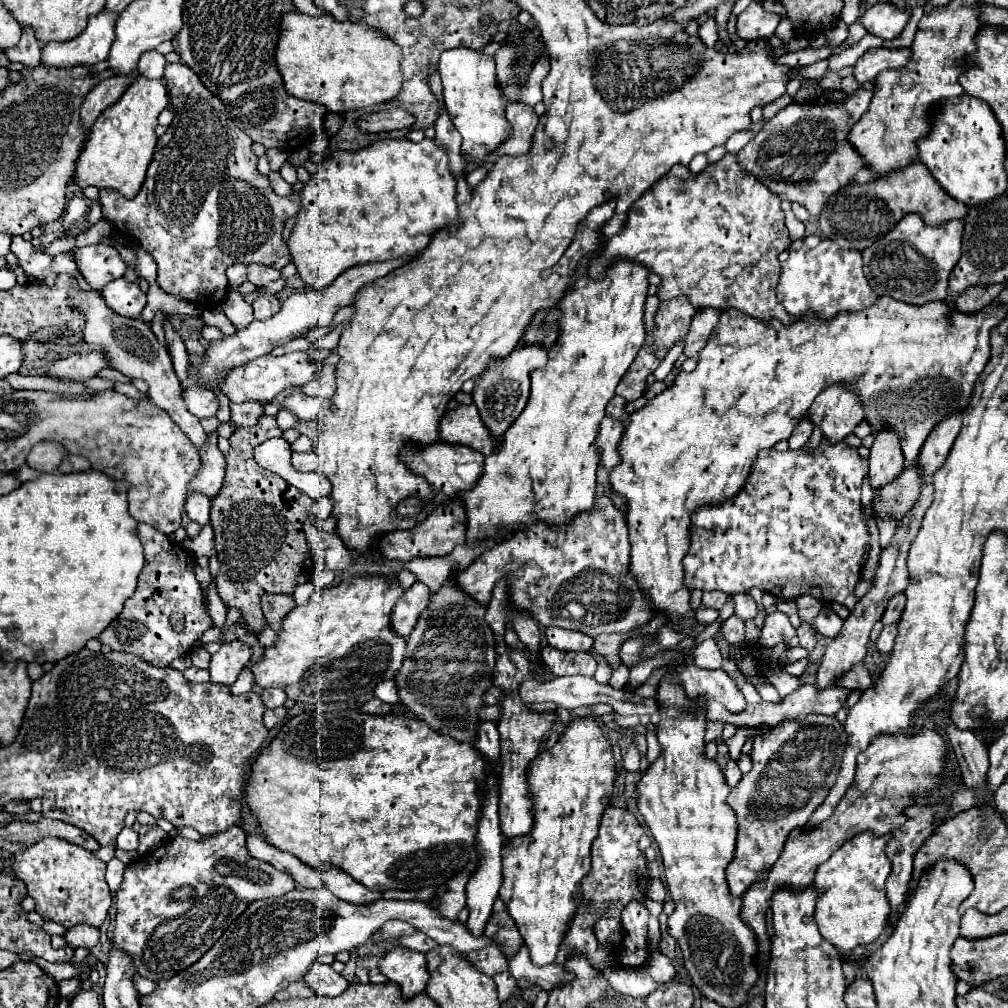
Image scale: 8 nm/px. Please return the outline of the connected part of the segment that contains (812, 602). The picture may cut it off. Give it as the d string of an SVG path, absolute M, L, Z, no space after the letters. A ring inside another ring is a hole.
M800 596L800 598L796 600L796 604L798 604L800 620L802 620L802 622L808 622L808 624L812 624L812 620L818 616L818 612L820 612L820 608L822 608L820 600L816 600L814 596Z

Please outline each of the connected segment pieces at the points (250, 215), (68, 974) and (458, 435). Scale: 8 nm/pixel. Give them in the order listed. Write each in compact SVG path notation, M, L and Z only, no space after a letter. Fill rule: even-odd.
M166 64L164 78L170 92L170 106L176 116L168 126L168 132L158 138L154 160L138 196L134 200L126 200L118 192L100 190L102 214L128 236L138 240L154 258L158 266L158 284L164 292L192 300L192 304L202 308L216 306L228 292L228 266L236 262L256 262L282 270L290 262L288 246L282 240L282 224L290 216L298 214L300 196L274 194L268 178L256 168L258 158L252 154L252 140L246 132L236 128L226 114L222 100L208 92L186 64Z
M35 957L32 962L35 962L42 970L50 975L57 983L62 980L68 980L75 975L80 976L82 970L71 965L69 962L50 963L43 958Z
M474 404L448 410L440 422L440 438L448 444L462 444L474 448L484 456L494 454L502 442L502 438L492 436L490 430L484 426Z

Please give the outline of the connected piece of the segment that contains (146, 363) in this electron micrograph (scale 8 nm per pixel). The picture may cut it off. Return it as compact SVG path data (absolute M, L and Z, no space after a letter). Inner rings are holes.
M76 290L72 292L72 302L86 314L86 326L84 326L84 340L90 344L98 344L104 346L108 350L108 358L114 370L126 374L128 378L142 378L148 382L150 386L150 398L152 402L162 408L164 412L170 414L170 418L184 430L184 434L192 440L192 444L200 450L206 442L206 432L200 426L200 420L192 414L188 414L188 410L184 408L184 400L182 400L182 384L176 378L176 372L172 368L172 360L166 352L166 348L156 340L150 324L142 322L140 318L124 318L118 316L116 312L112 312L104 298L96 292L84 292L84 290Z

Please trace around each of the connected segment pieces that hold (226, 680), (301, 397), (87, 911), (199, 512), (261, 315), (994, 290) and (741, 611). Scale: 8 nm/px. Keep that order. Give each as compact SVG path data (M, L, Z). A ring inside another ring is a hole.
M238 640L222 644L222 648L216 654L212 654L212 662L208 670L210 682L232 686L250 658L252 658L252 646Z
M294 392L290 398L286 398L284 406L282 408L288 408L290 412L294 412L298 416L298 420L304 420L304 422L316 422L318 420L318 414L320 414L320 408L328 404L320 398L312 398L312 396L306 396L304 392Z
M44 838L14 856L14 876L26 882L28 894L36 900L38 912L48 914L64 928L90 924L100 928L108 916L112 894L104 880L106 864L92 852L58 838Z
M192 494L186 500L186 512L188 512L190 520L198 522L200 526L204 526L204 524L210 522L210 506L212 506L212 502L204 494Z
M260 288L260 298L252 304L256 320L268 320L280 310L280 302L276 296L270 296L266 288Z
M990 284L990 286L974 286L962 292L956 298L956 308L960 312L978 312L980 308L992 304L992 300L1004 290L1004 284Z
M734 594L734 604L736 604L736 616L742 620L752 620L758 614L758 604L748 596L748 594Z

